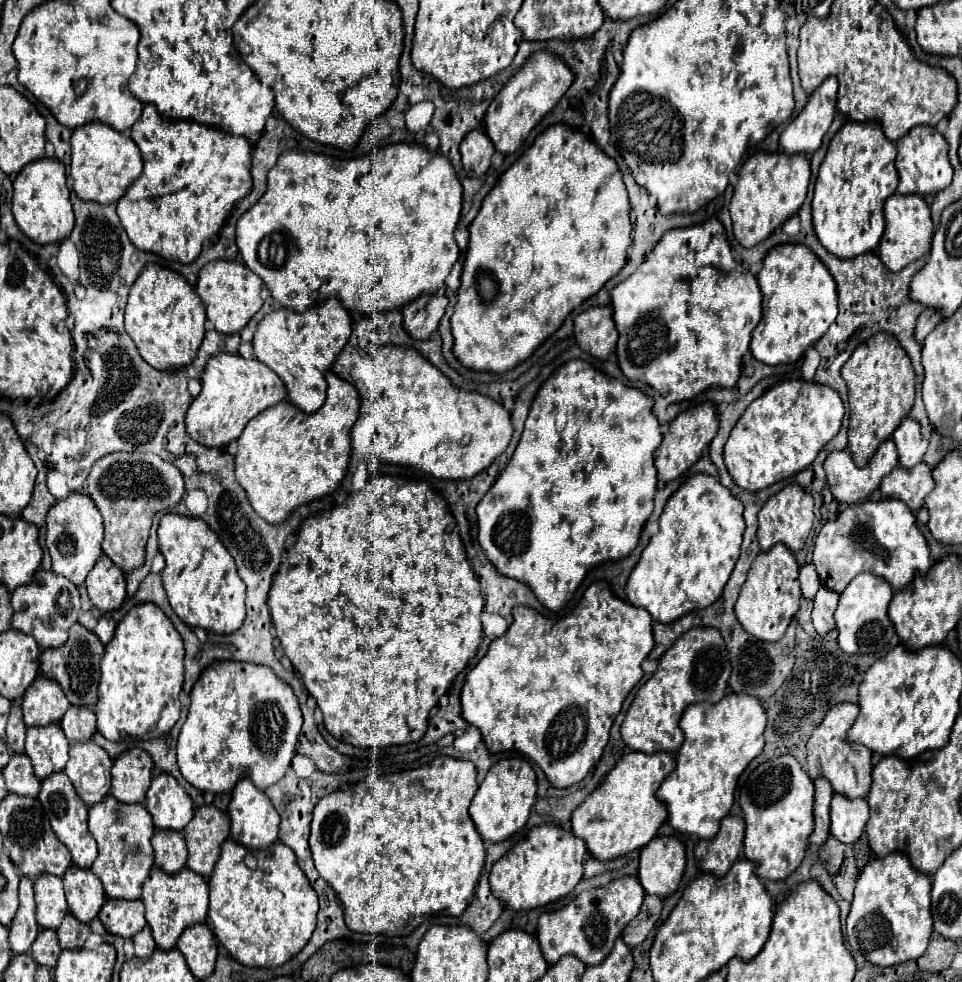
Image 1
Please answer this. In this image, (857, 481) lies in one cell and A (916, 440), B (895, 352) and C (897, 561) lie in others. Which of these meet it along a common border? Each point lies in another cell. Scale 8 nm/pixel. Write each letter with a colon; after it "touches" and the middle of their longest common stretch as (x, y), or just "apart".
A: touches (896, 450)
B: touches (870, 456)
C: touches (858, 502)

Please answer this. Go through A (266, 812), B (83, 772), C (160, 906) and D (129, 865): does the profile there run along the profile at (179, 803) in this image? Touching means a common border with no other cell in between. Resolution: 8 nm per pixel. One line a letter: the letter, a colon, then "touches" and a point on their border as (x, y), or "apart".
A: apart
B: apart
C: apart
D: touches (150, 815)

